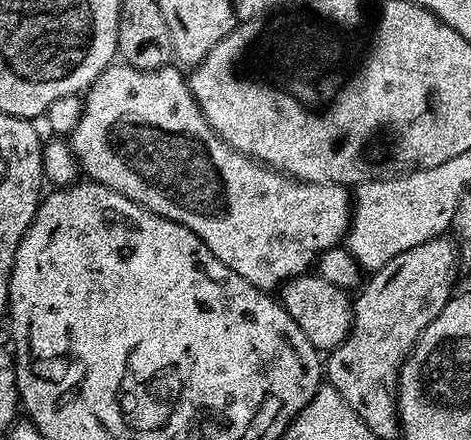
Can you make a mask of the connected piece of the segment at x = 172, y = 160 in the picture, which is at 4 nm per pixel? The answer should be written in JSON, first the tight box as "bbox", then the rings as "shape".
{"bbox":[68,62,352,290],"shape":[[[115,62],[94,79],[84,93],[80,122],[68,137],[79,169],[87,172],[93,183],[108,186],[150,212],[195,232],[224,266],[236,270],[252,286],[274,290],[293,276],[309,273],[322,253],[345,241],[352,219],[351,193],[340,184],[310,184],[275,172],[228,146],[204,118],[190,92],[189,79],[184,72],[182,76],[183,69],[174,67],[141,72]]]}

